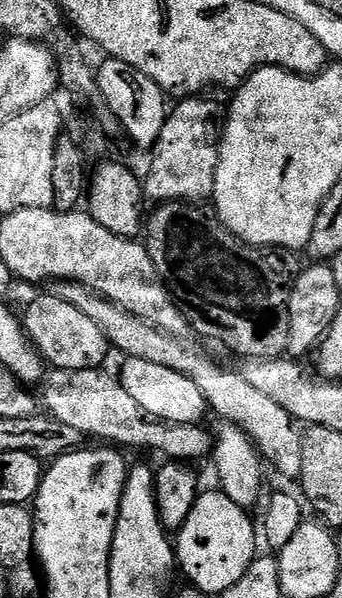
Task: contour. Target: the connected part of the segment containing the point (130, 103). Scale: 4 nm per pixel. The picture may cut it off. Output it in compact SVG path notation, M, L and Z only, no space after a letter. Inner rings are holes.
M110 57L98 64L97 78L99 94L102 102L115 114L118 126L127 130L127 135L139 147L154 148L157 137L161 137L161 125L165 125L169 114L169 103L165 92L145 73L133 69L133 65L125 65L125 61L117 61Z

